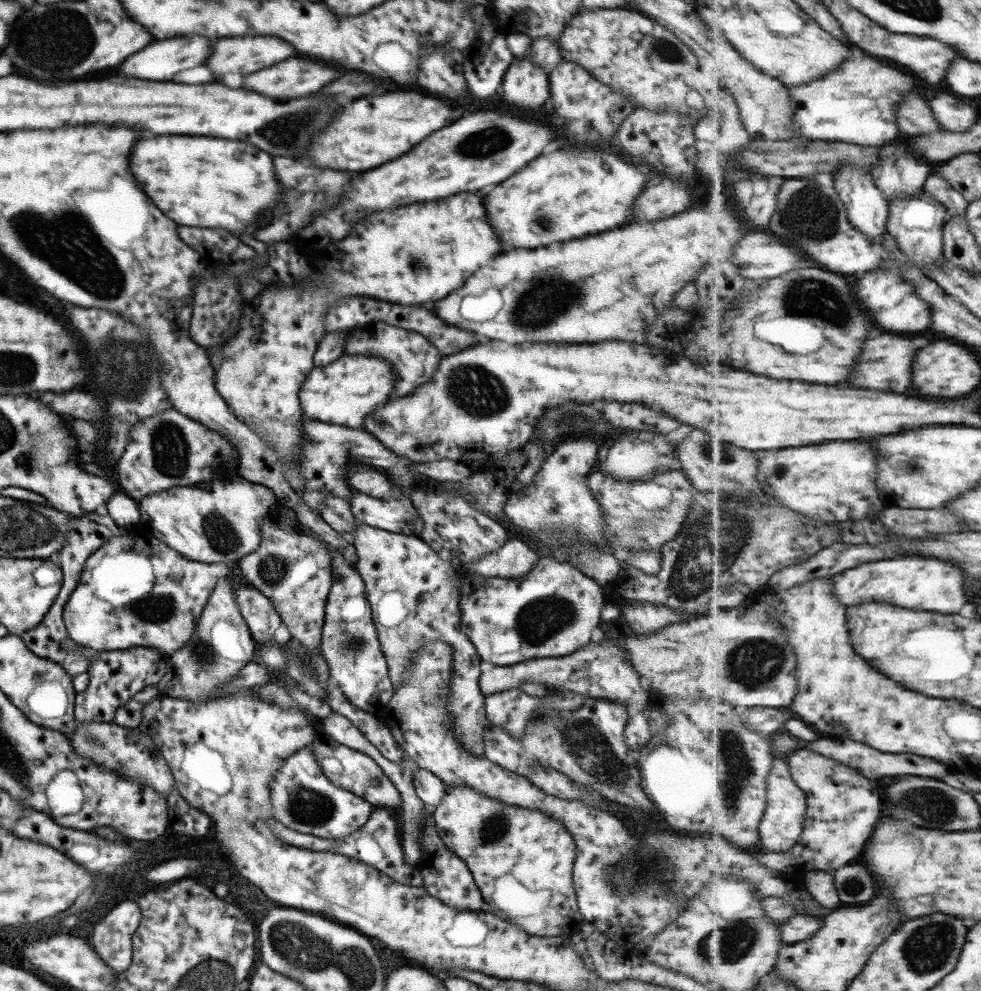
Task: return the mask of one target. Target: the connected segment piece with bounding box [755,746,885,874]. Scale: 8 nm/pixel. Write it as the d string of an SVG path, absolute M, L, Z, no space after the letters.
M805 746L790 754L787 761L793 780L807 795L808 811L803 838L791 851L759 851L756 857L763 866L783 874L789 874L794 869L834 872L855 862L870 841L877 822L883 818L881 804L885 802L881 802L879 792L857 772L857 768L845 766Z

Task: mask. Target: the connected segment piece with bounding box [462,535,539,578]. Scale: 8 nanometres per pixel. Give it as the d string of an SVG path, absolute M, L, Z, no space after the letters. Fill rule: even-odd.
M511 535L505 546L502 546L499 555L496 553L492 556L482 556L462 570L485 577L522 578L529 573L531 566L534 566L538 559L535 552L519 537Z

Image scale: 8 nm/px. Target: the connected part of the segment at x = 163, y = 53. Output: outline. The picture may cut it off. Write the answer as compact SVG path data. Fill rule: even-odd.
M191 36L191 38L173 38L173 40L161 40L145 46L143 50L131 54L131 58L125 58L123 64L119 66L119 72L129 76L129 78L139 78L139 80L171 80L173 74L195 68L203 64L205 56L209 56L209 40L201 36Z

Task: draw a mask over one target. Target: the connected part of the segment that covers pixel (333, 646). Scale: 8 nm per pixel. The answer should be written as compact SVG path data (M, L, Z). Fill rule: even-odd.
M297 524L303 534L312 536L326 545L331 565L331 586L324 606L324 623L320 632L320 643L318 648L325 662L328 664L328 673L332 681L340 688L343 696L359 710L373 713L377 708L383 707L393 695L391 681L389 680L388 668L385 657L380 651L377 633L370 615L370 606L364 591L364 582L356 570L343 558L343 555L326 542L308 526Z

